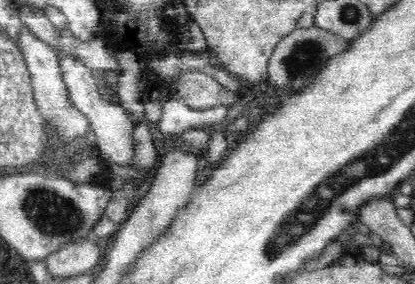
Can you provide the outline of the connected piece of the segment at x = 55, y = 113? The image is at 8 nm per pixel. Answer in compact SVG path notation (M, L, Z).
M21 27L18 30L16 45L21 50L21 55L26 61L26 67L31 73L33 94L39 111L49 117L51 125L55 125L55 130L59 131L59 137L63 138L64 141L73 142L77 138L87 136L90 128L89 119L70 102L66 86L63 84L57 52L53 46L39 39L29 27Z

